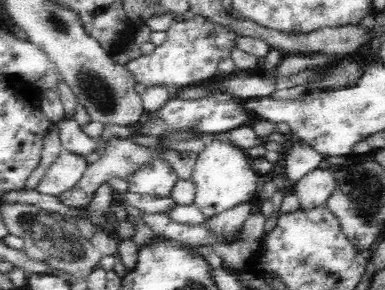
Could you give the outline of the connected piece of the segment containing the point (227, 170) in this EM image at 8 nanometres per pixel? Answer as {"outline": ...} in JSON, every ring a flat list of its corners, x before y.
{"outline":[[217,138,216,141,205,143,204,149,198,153,192,180,196,187,194,205,207,219,239,205,245,205,255,197,258,173,251,168,251,164,252,159,246,151,231,142]]}

